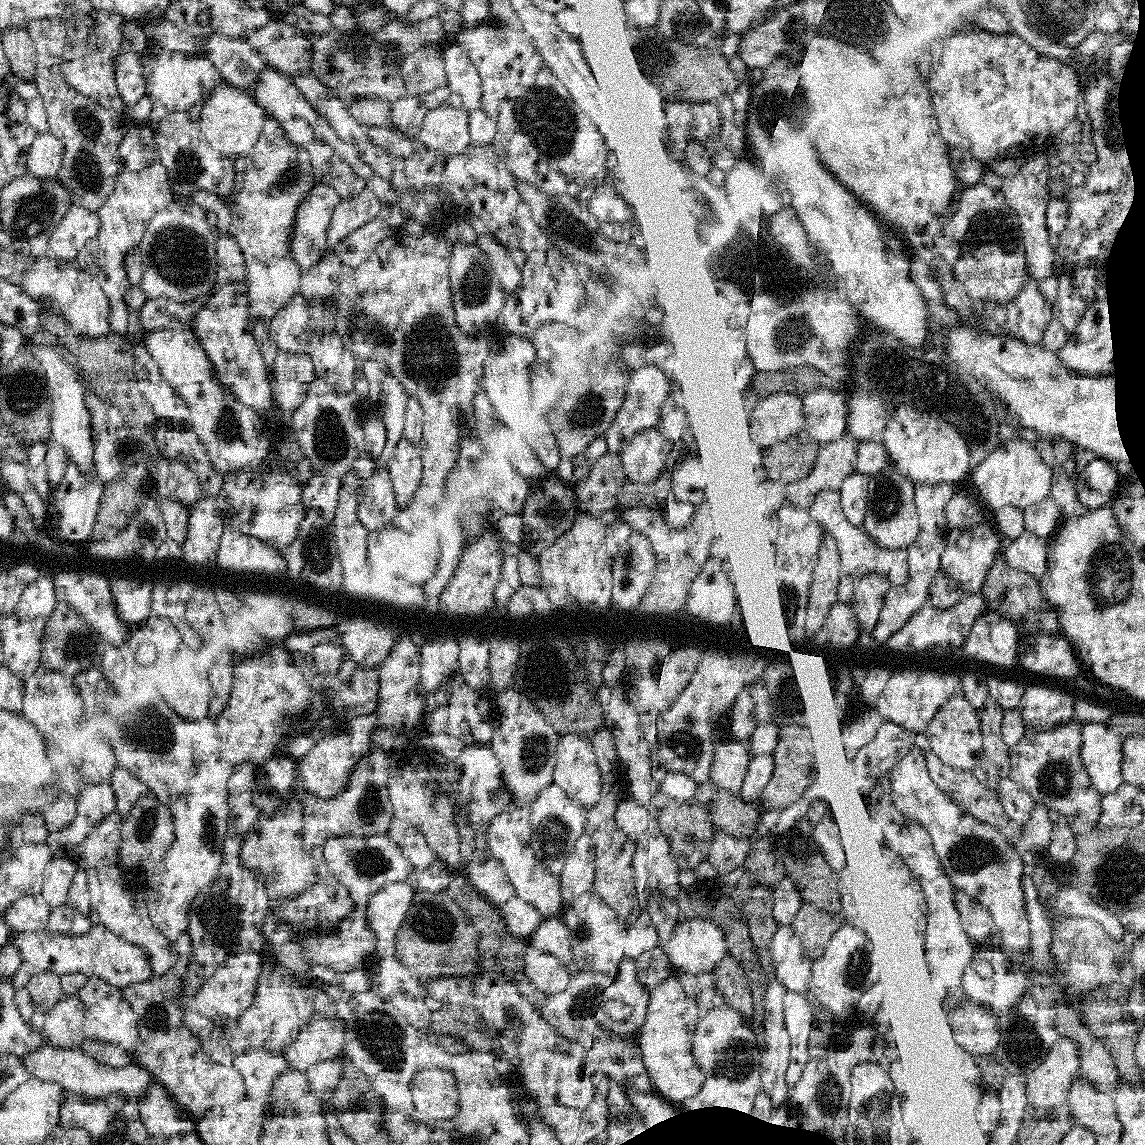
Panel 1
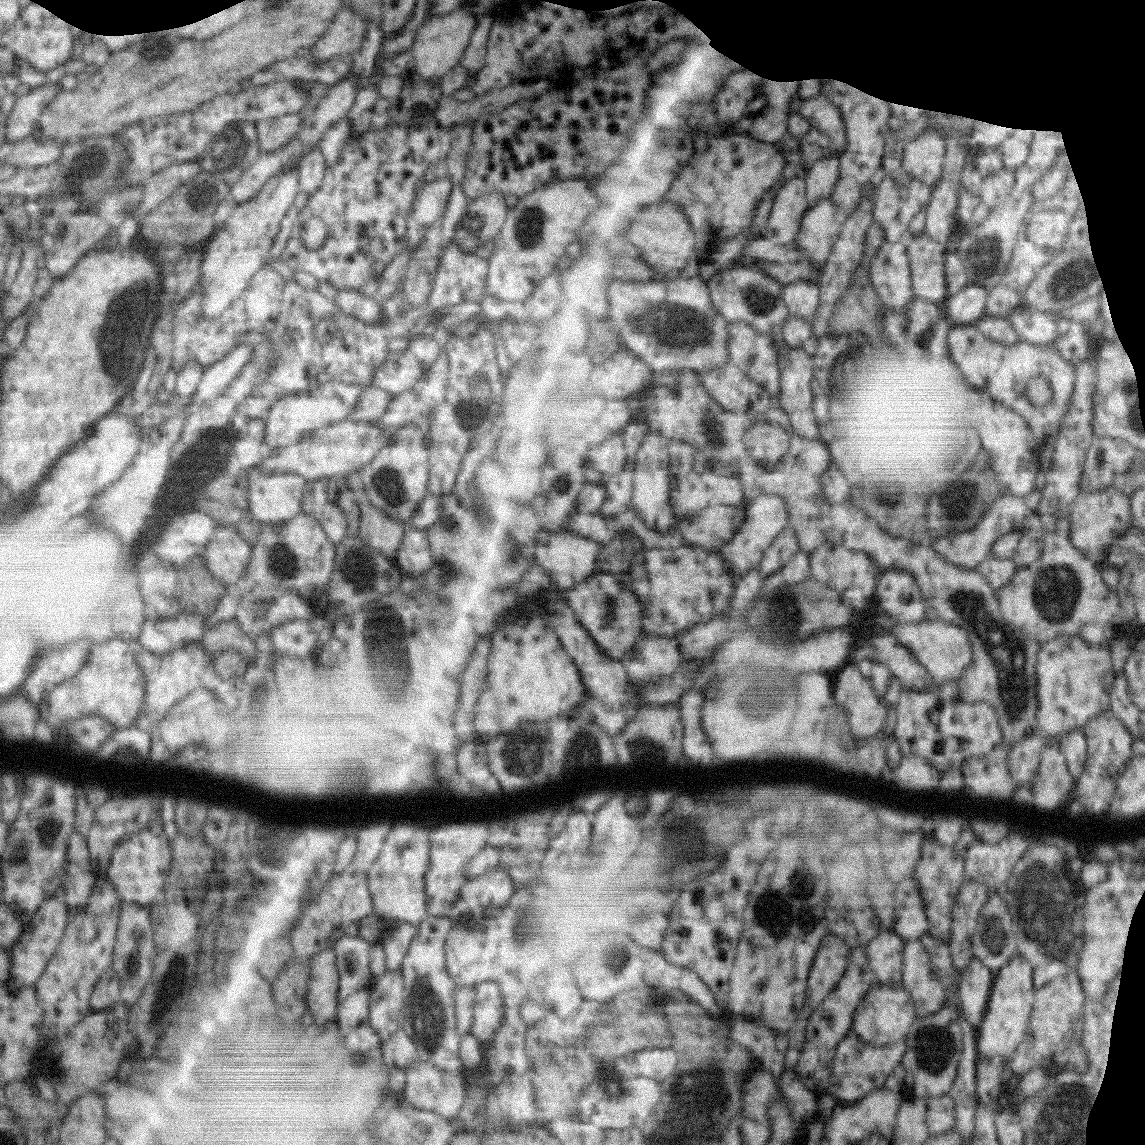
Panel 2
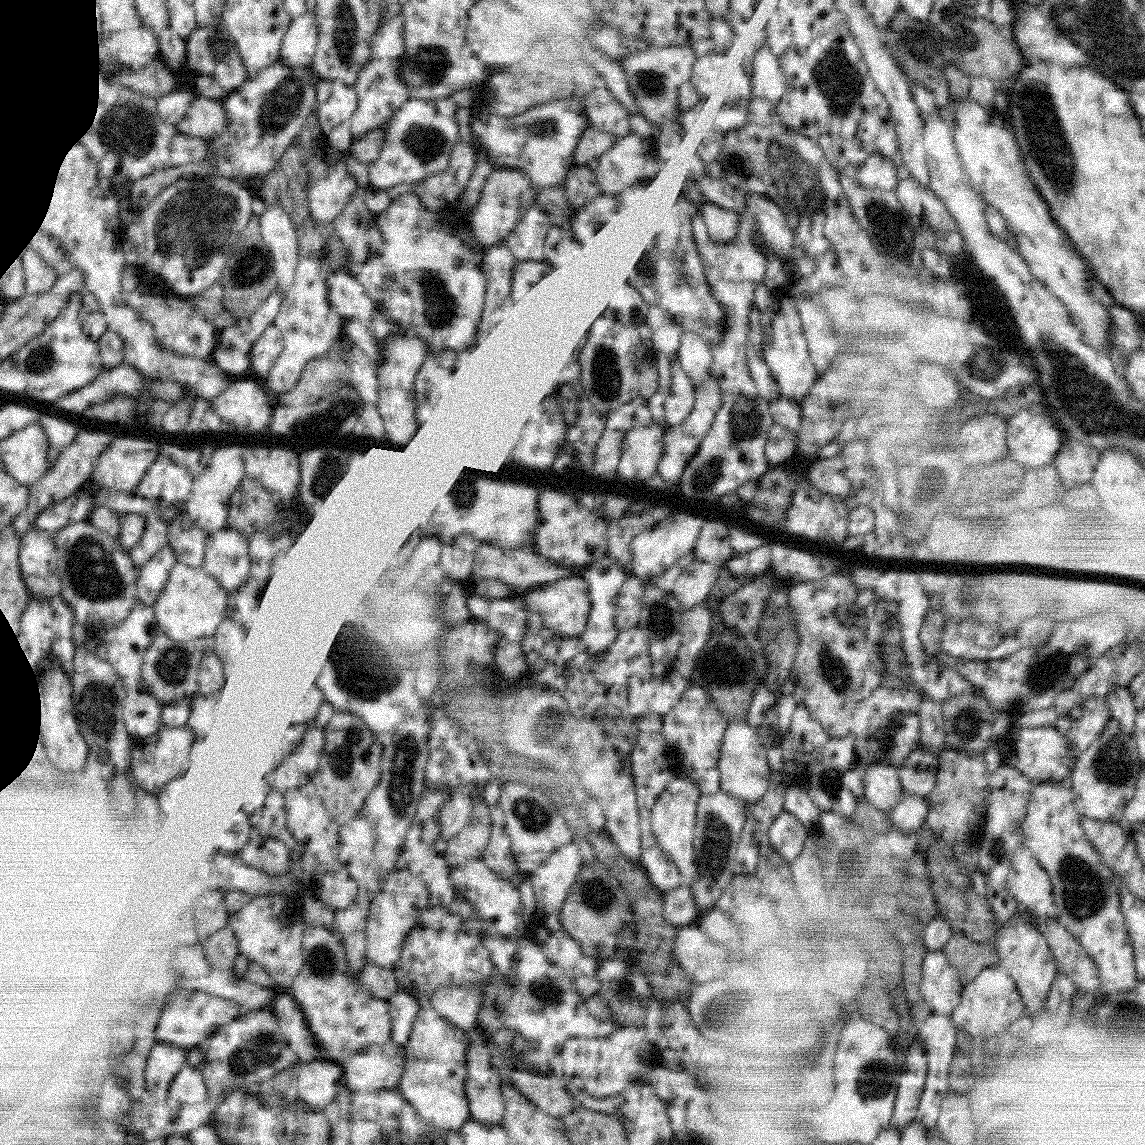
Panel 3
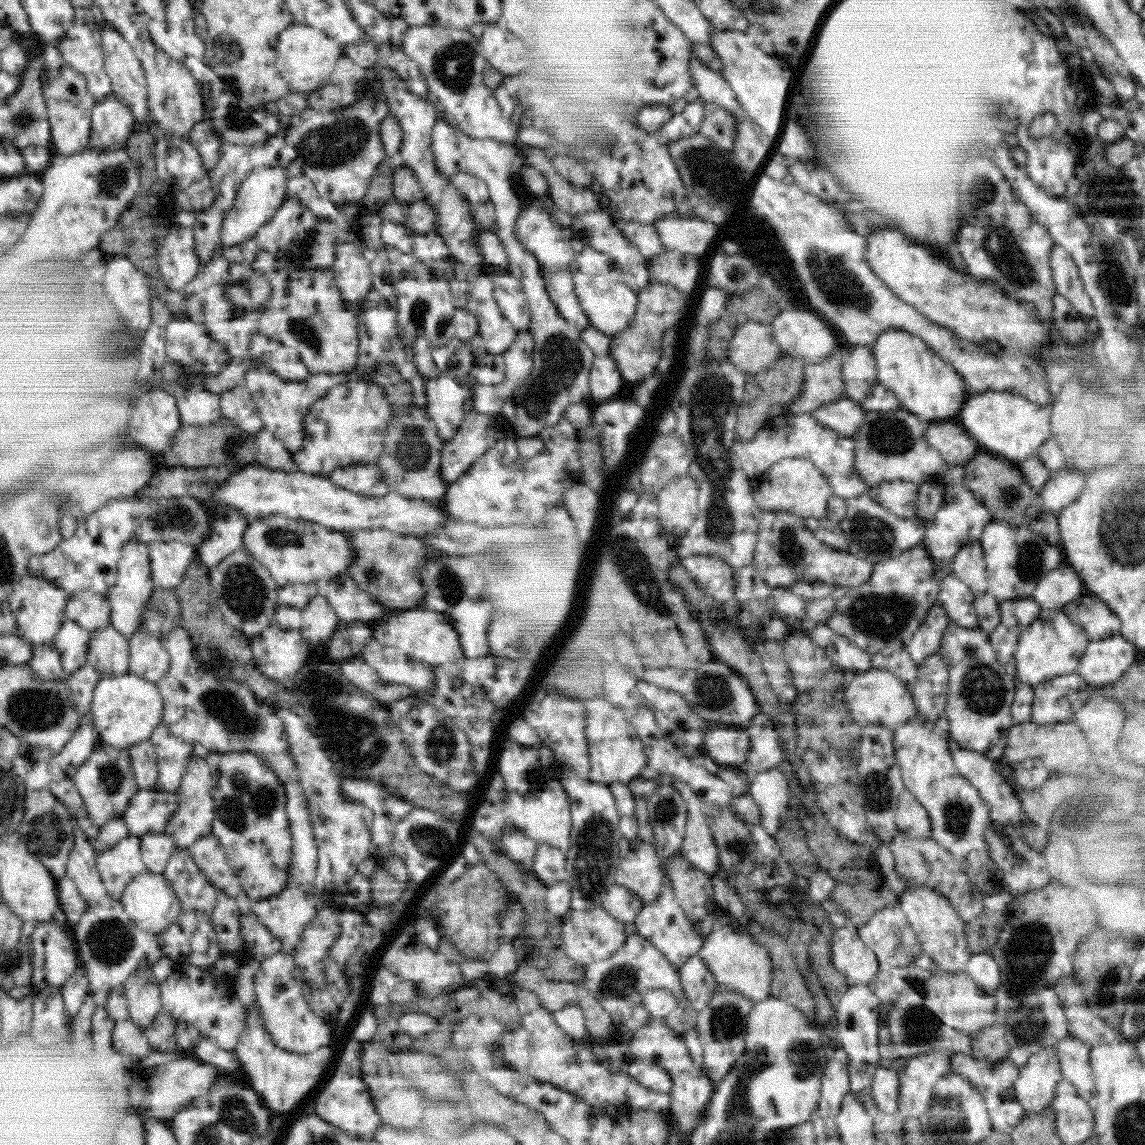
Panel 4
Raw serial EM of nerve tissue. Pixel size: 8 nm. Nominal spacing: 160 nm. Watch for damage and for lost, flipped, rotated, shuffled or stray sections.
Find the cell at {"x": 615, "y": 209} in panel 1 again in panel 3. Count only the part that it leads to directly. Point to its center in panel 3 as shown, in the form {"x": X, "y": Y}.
{"x": 880, "y": 172}

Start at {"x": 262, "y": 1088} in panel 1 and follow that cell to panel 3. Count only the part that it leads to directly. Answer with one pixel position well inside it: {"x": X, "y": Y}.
{"x": 403, "y": 1010}

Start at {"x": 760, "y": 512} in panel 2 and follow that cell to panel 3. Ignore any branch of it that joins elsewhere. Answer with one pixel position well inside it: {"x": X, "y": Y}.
{"x": 401, "y": 359}

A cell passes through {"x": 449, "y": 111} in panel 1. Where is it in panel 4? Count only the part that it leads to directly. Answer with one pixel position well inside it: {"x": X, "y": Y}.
{"x": 502, "y": 50}

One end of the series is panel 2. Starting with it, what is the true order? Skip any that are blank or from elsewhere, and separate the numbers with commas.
2, 4, 3, 1

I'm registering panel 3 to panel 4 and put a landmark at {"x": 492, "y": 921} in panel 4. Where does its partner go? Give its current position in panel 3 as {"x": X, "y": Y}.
{"x": 601, "y": 930}

